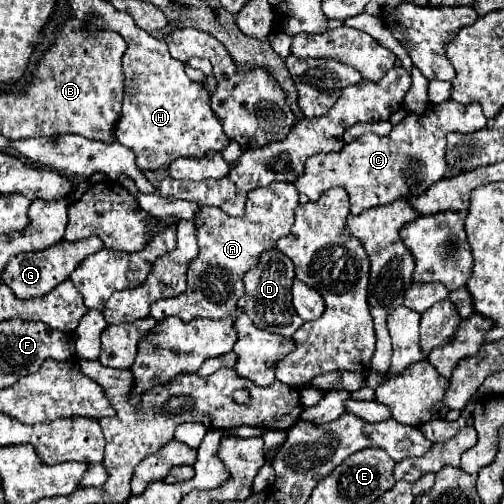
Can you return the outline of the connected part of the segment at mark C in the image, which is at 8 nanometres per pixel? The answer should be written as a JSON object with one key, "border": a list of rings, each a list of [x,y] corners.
{"border":[[[446,100],[442,104],[428,104],[422,114],[408,114],[400,124],[392,128],[388,136],[364,134],[346,144],[340,152],[316,154],[306,160],[304,174],[294,182],[300,194],[306,194],[316,202],[328,188],[344,188],[350,196],[352,214],[362,214],[368,208],[384,206],[400,198],[420,196],[434,182],[446,174],[446,134],[448,132],[474,132],[488,124],[480,104],[458,104]]]}

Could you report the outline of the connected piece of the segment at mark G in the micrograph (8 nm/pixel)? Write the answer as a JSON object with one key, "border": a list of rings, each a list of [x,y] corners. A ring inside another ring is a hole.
{"border":[[[96,236],[84,238],[80,242],[58,242],[54,246],[48,246],[48,250],[40,250],[40,252],[28,252],[28,254],[20,254],[16,258],[12,258],[2,274],[2,282],[6,286],[10,286],[14,290],[14,294],[18,298],[36,298],[36,296],[44,296],[46,292],[50,292],[52,288],[56,288],[60,282],[68,280],[68,276],[78,268],[78,264],[88,258],[90,254],[96,254],[104,248],[104,242]]]}

